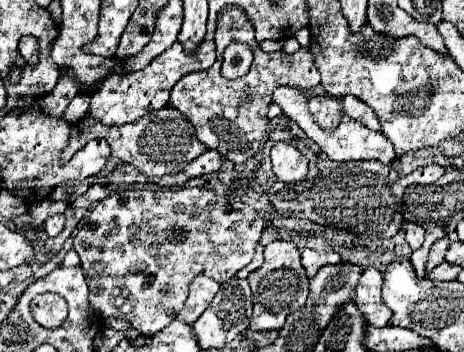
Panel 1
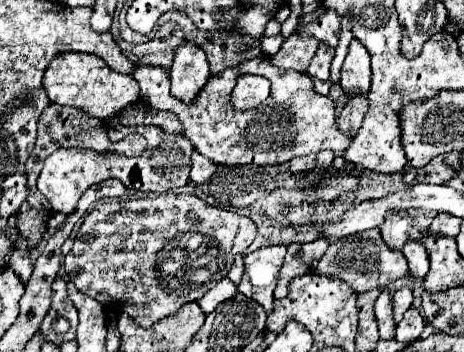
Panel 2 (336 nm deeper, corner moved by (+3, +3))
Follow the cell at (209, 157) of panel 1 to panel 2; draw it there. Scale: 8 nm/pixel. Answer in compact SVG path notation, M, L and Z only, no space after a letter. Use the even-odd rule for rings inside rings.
M192 152L192 170L190 170L190 180L194 184L206 182L212 174L216 172L216 164L208 158L204 158L200 152Z

